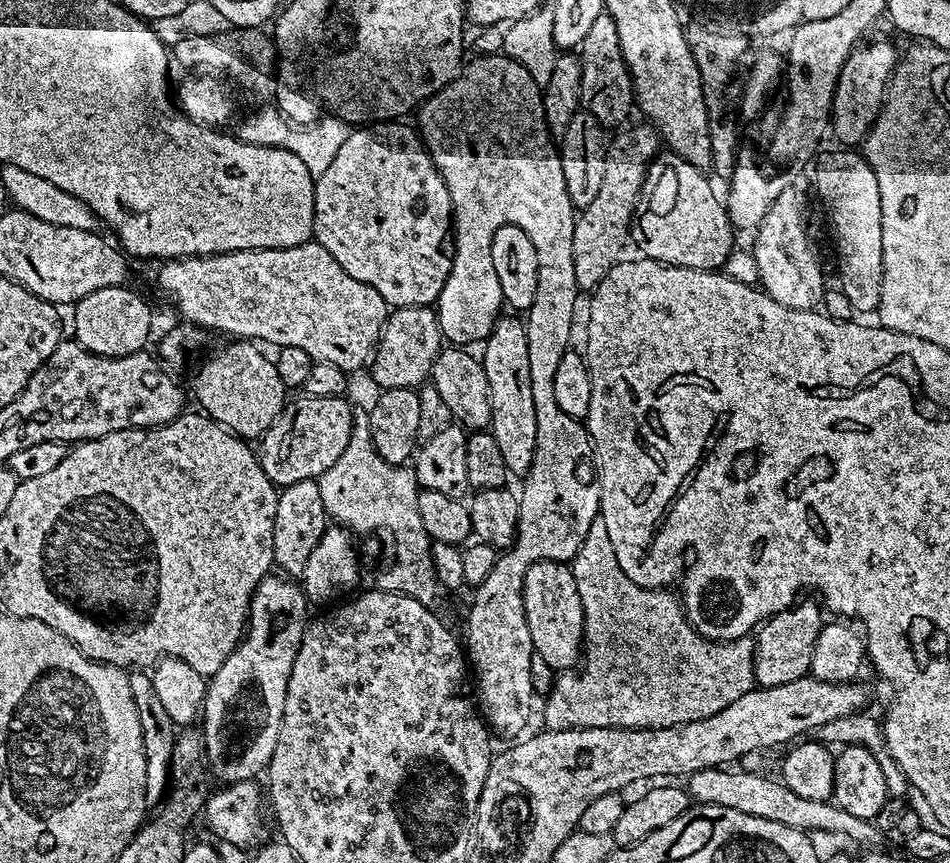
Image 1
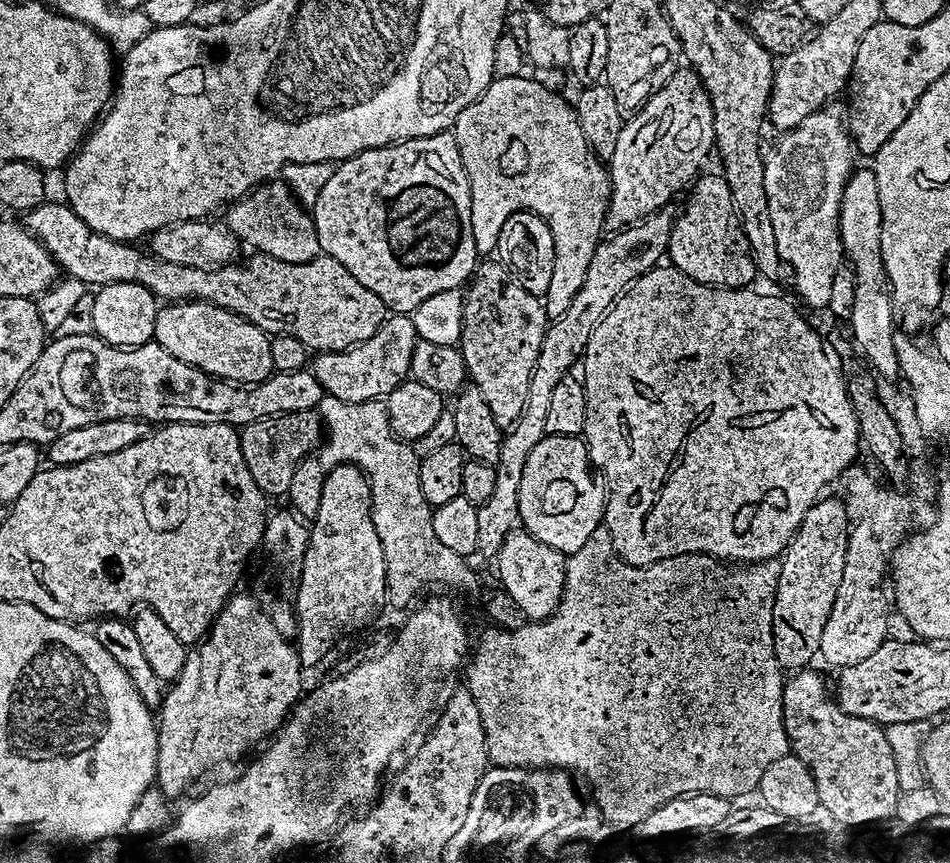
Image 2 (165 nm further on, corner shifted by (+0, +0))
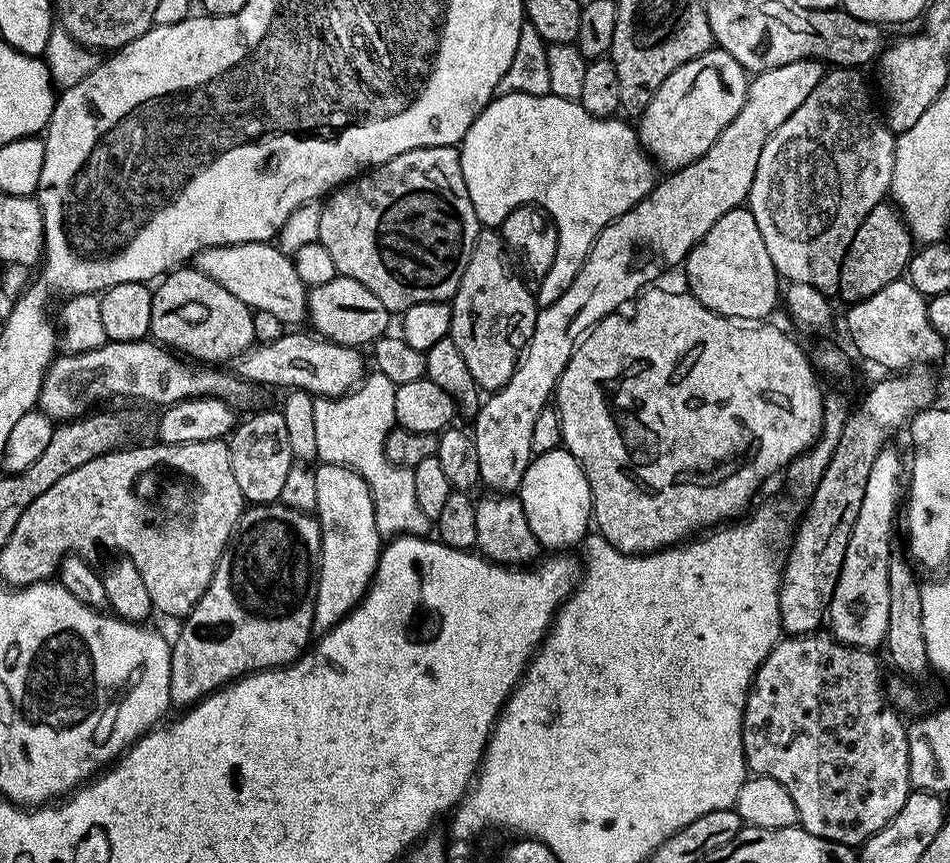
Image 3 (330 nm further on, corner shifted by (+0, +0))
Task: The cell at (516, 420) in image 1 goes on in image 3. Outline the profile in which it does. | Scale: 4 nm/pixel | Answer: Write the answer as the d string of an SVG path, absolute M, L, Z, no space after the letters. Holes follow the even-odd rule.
M481 227L470 262L450 301L450 338L454 346L458 346L466 367L470 374L474 374L474 382L481 390L501 388L512 377L536 325L537 297L533 293L531 296L527 288L529 285L512 273L513 265L510 260L508 265L507 259L503 235L499 231Z

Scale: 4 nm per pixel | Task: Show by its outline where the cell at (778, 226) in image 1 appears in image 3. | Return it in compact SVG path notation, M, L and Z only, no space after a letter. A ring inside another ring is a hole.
M833 67L820 79L818 86L810 90L810 98L764 144L746 201L758 230L762 230L762 242L770 250L770 262L774 262L777 273L785 281L806 282L825 294L839 289L842 258L858 226L889 195L892 186L896 136L881 117L876 117L864 74L855 68Z

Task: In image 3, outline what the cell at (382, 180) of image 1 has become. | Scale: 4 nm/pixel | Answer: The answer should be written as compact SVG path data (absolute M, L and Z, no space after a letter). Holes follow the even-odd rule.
M447 144L446 146L419 148L410 150L406 154L398 154L384 164L369 168L367 172L349 180L347 184L340 185L323 201L320 210L318 242L326 250L326 254L330 254L330 258L334 258L334 266L339 275L362 282L362 286L366 286L366 290L370 290L370 294L374 294L374 298L378 298L378 302L382 302L382 306L386 306L389 314L402 314L408 308L432 306L437 302L451 301L458 290L462 274L470 262L474 242L478 238L481 227L480 219L474 214L474 202L470 202L470 190L466 190L466 178L462 178L459 147Z

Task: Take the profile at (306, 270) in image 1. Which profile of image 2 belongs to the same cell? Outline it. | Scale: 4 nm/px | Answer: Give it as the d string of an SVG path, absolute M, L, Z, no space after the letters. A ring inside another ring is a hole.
M45 202L39 204L37 208L33 208L26 216L26 227L39 242L46 247L49 254L53 256L59 267L63 269L69 277L80 279L82 283L87 286L103 286L105 284L113 284L114 282L134 282L146 286L146 290L150 290L155 294L157 301L160 302L175 302L178 300L204 300L208 304L214 306L222 306L226 310L230 310L234 314L238 314L242 318L246 318L250 322L254 322L254 326L258 326L263 332L267 332L269 337L292 335L299 342L305 344L308 350L319 354L322 352L342 352L345 348L352 348L356 344L361 344L366 338L370 338L378 330L378 326L382 326L386 315L386 309L382 298L378 298L378 294L374 294L370 290L366 290L366 286L362 286L362 282L358 282L358 278L354 278L354 274L350 274L350 270L346 270L346 266L342 266L342 262L338 262L333 256L325 256L323 254L315 256L310 262L302 262L295 264L294 262L282 262L273 256L266 256L263 254L252 254L245 264L241 262L233 262L231 264L224 264L221 268L199 268L198 266L174 266L174 262L162 262L156 259L155 256L149 254L147 251L139 252L137 245L132 242L125 242L122 240L111 240L102 234L98 234L94 230L90 230L90 226L86 226L86 222L82 222L82 218L78 218L78 214L74 214L74 210L68 207L67 203L59 202L60 204L51 204Z

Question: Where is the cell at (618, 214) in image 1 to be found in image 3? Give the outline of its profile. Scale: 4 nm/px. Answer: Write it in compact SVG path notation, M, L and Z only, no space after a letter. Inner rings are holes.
M713 46L698 58L678 66L662 82L638 120L640 143L657 165L665 164L668 170L679 170L693 164L734 122L738 110L746 102L750 73L719 46Z

